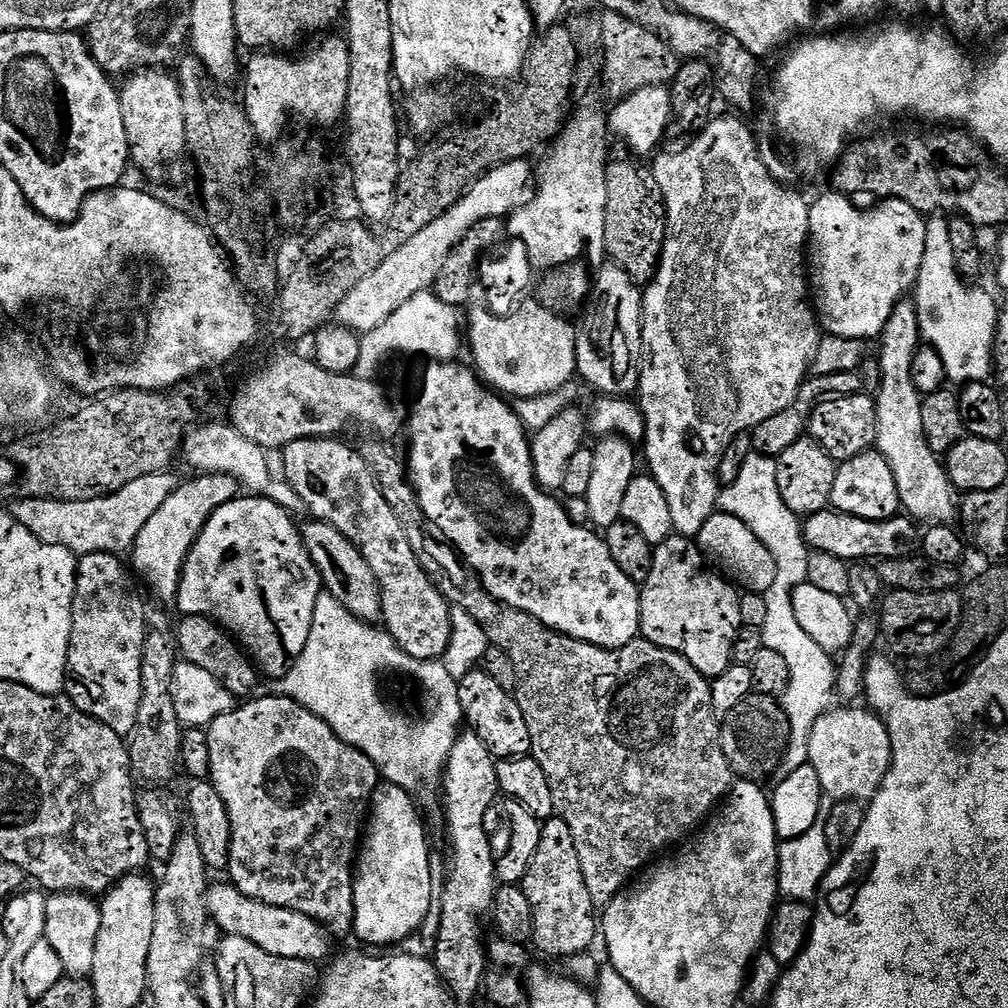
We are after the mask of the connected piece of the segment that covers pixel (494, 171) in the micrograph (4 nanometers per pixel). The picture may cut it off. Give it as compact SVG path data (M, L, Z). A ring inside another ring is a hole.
M527 159L515 160L499 164L491 168L480 180L475 180L472 187L464 193L462 199L453 206L445 208L430 221L418 234L414 234L374 274L366 274L346 298L336 307L334 316L339 327L351 329L356 334L374 330L390 316L402 302L419 292L431 289L436 282L436 275L444 265L445 260L455 251L456 245L468 235L468 231L483 220L499 221L516 211L530 196L530 185L534 180L534 168L528 165Z

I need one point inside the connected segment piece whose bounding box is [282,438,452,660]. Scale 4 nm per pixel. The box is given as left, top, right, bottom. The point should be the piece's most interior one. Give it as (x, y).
(336, 486)

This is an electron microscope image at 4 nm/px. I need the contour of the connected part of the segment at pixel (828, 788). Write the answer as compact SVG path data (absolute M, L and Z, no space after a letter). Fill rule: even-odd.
M837 707L826 711L808 731L808 763L818 772L823 795L832 802L871 800L882 786L892 761L892 743L887 724L875 712L861 708Z

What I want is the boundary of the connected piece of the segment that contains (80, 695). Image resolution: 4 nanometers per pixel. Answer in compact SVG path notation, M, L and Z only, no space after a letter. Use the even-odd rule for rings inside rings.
M110 552L79 557L76 593L73 596L72 629L69 638L66 695L86 716L110 726L114 734L129 737L138 722L138 706L142 702L142 646L146 635L144 604L132 589L129 569L119 555Z

